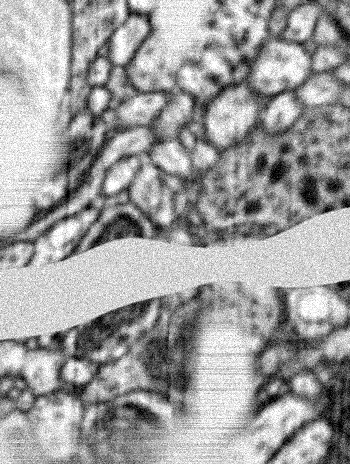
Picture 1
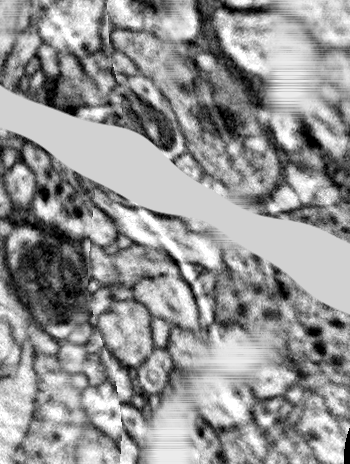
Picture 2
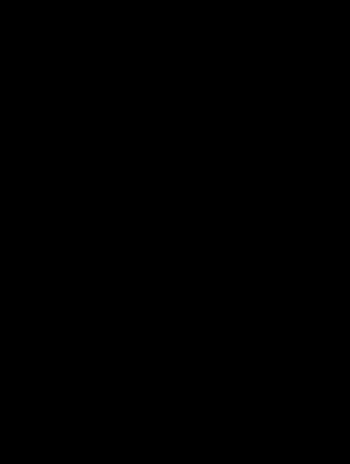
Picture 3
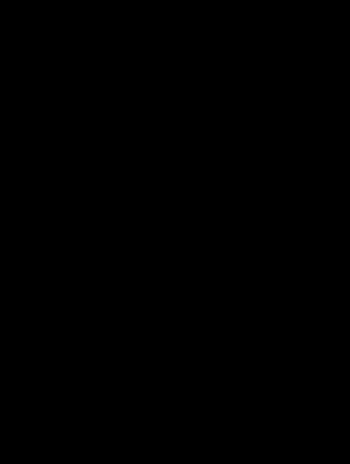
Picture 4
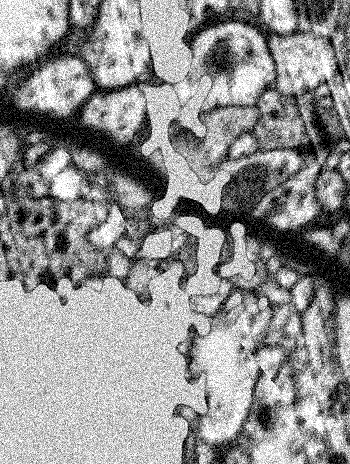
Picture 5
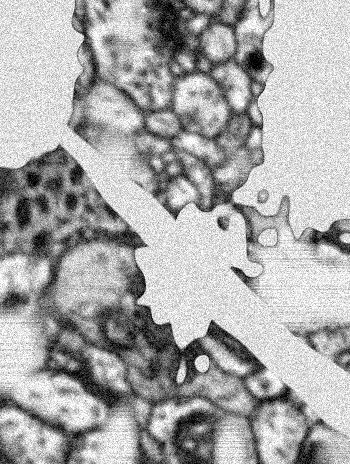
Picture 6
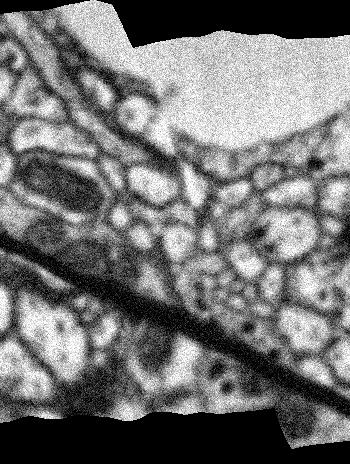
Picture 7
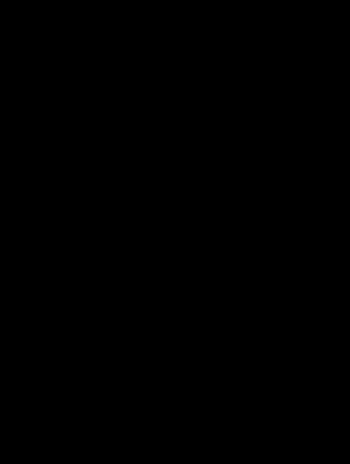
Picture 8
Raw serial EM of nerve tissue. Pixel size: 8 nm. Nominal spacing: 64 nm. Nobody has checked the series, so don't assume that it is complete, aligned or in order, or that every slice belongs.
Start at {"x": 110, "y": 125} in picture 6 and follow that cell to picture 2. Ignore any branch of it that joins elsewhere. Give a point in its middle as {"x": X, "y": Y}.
{"x": 187, "y": 350}

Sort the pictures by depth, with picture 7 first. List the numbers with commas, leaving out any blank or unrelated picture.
7, 6, 1, 2, 5

